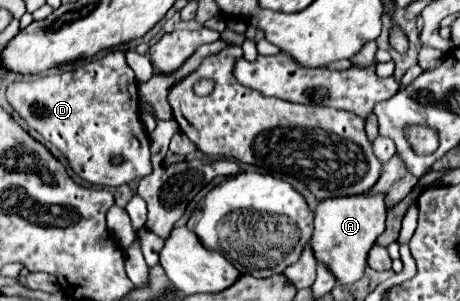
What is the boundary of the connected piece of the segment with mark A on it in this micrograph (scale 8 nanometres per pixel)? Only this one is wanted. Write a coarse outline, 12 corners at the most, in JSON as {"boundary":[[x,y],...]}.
{"boundary":[[386,194],[322,200],[312,250],[338,284],[364,276]]}

